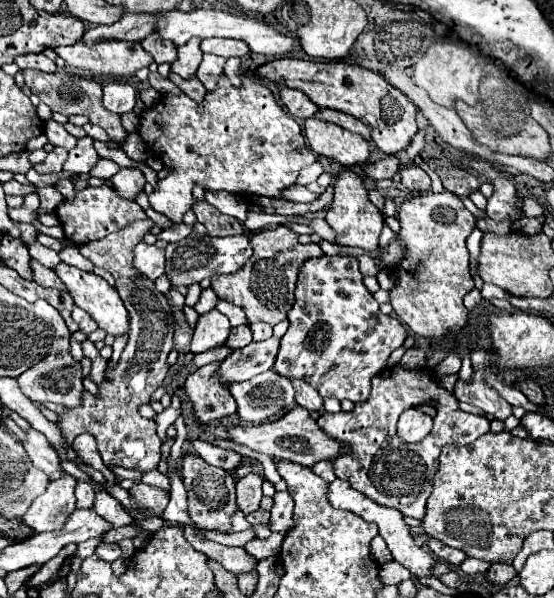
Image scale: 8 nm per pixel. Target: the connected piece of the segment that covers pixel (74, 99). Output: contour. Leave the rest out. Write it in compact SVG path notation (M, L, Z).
M26 69L26 71L24 71L24 79L26 79L26 87L28 87L34 95L38 95L40 101L46 103L52 111L62 113L62 115L66 115L66 117L76 115L76 113L78 113L78 115L86 115L86 117L90 119L90 123L100 125L100 127L110 135L112 141L122 143L122 141L126 139L128 133L124 131L124 127L122 127L122 123L120 123L120 115L114 115L114 113L110 113L110 111L106 111L106 109L102 107L102 95L100 95L102 85L100 85L100 83L96 83L96 81L92 81L92 79L88 81L88 79L84 79L84 77L70 75L70 73L60 73L60 71L56 71L56 73L44 73L44 71L34 71L34 69Z

